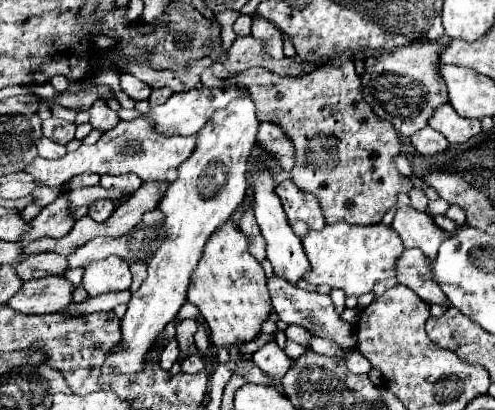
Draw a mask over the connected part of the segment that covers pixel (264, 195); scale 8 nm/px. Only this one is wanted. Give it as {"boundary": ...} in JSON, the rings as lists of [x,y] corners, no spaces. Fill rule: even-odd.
{"boundary":[[[253,163],[251,175],[253,175],[253,185],[255,185],[255,195],[253,195],[255,197],[255,217],[257,217],[257,223],[261,227],[261,235],[267,241],[267,259],[271,261],[271,265],[273,265],[277,275],[285,277],[291,283],[297,283],[309,271],[309,261],[307,261],[307,255],[303,251],[301,237],[297,237],[291,231],[289,223],[287,223],[287,217],[285,217],[285,211],[281,207],[281,201],[273,191],[271,173],[263,165]]]}

